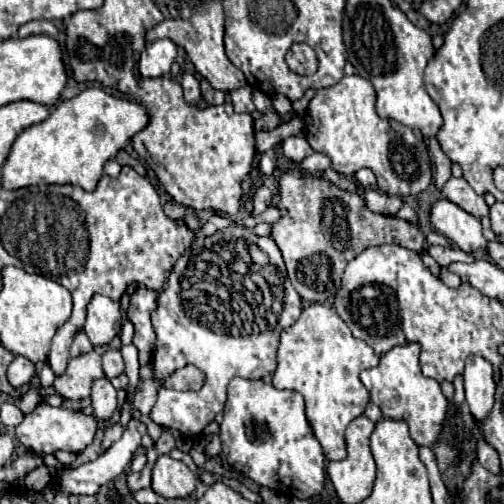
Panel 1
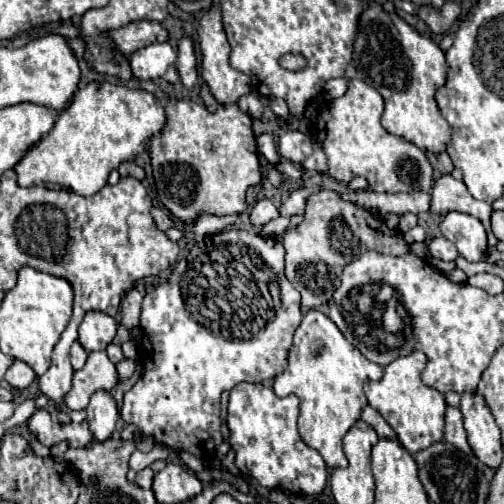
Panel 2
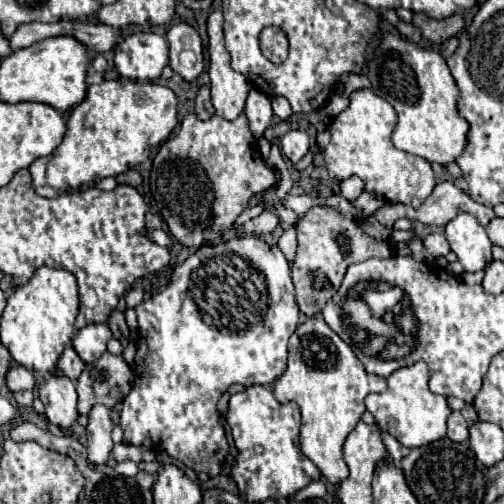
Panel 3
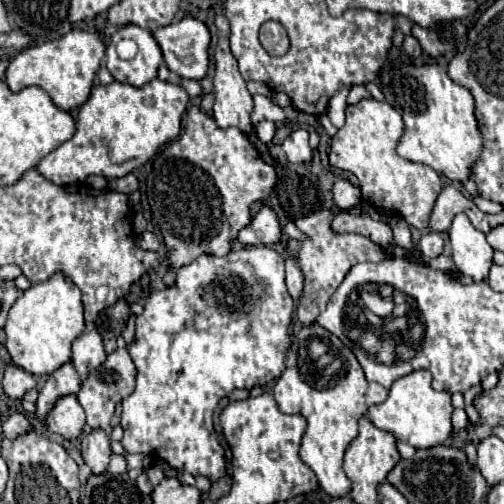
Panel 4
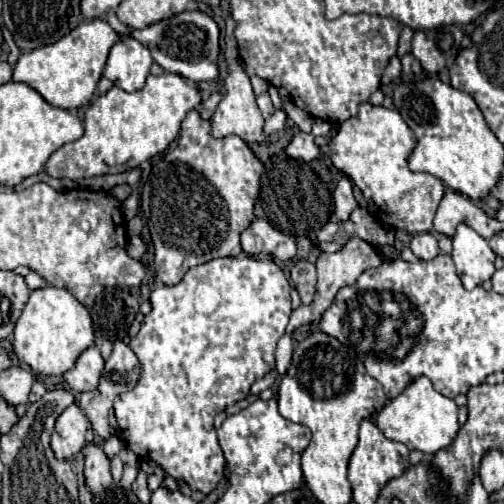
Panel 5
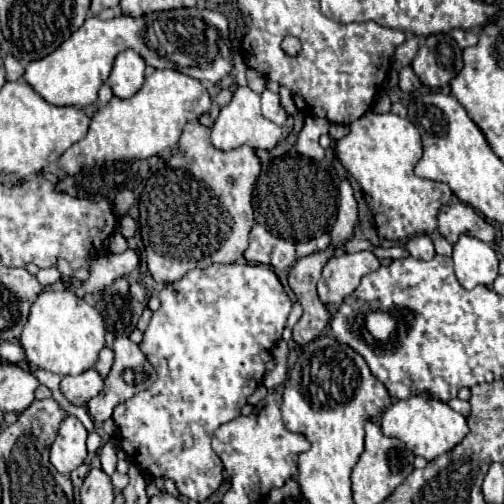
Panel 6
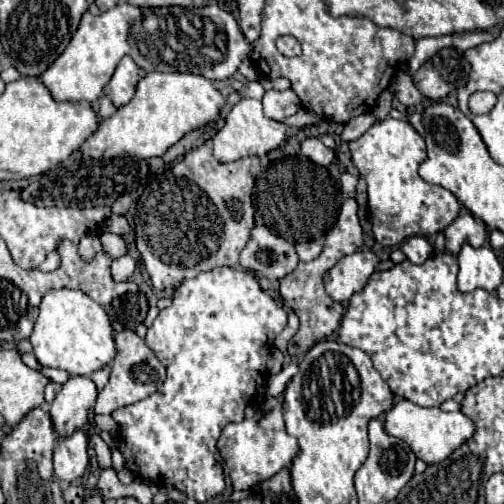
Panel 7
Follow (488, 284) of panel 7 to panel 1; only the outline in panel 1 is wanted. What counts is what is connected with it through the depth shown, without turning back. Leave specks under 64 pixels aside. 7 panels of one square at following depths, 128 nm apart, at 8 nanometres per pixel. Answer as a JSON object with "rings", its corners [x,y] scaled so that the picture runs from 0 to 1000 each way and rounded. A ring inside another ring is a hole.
{"rings":[[[873,393],[853,417],[853,440],[865,460],[881,464],[921,500],[944,500],[964,492],[964,472],[956,468],[952,433],[921,421],[909,405]]]}

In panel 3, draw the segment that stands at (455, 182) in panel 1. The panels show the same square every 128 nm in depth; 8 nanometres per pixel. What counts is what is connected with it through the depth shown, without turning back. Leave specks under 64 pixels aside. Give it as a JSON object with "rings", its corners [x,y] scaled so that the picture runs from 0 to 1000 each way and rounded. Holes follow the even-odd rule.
{"rings":[[[869,361],[849,397],[821,417],[821,437],[833,437],[849,448],[885,448],[913,421],[944,429],[944,437],[964,448],[980,433],[980,417],[937,397],[921,377],[901,361]]]}

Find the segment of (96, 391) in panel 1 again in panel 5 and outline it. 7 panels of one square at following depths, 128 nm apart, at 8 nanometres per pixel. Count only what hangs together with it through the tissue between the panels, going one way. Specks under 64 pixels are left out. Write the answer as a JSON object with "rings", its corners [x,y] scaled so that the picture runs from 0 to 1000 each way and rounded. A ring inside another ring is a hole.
{"rings":[[[183,877],[167,885],[167,909],[171,909],[171,960],[179,964],[183,980],[202,976],[206,968],[222,964],[222,940],[218,940],[218,909],[206,901],[202,885]]]}

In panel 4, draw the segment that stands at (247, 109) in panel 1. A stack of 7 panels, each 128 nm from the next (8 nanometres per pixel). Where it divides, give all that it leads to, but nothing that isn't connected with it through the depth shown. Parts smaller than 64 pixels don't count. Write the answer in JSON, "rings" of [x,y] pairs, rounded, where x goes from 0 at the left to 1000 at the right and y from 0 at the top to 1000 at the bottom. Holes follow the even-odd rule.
{"rings":[[[504,190],[504,218],[500,218],[500,250],[508,254],[512,242],[520,238],[536,238],[536,242],[563,242],[585,238],[593,228],[593,220],[583,212],[573,210],[571,214],[556,214],[548,210],[536,194],[528,190]]]}

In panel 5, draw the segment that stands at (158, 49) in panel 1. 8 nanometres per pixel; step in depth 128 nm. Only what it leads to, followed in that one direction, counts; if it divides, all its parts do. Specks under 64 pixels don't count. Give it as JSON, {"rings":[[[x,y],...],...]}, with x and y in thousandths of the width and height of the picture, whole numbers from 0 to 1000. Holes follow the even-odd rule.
{"rings":[[[226,24],[214,28],[214,48],[230,60],[238,79],[222,91],[214,107],[206,151],[222,159],[234,175],[250,183],[270,183],[286,171],[290,151],[298,147],[298,131],[306,123],[298,99],[258,71],[258,56],[242,48]]]}

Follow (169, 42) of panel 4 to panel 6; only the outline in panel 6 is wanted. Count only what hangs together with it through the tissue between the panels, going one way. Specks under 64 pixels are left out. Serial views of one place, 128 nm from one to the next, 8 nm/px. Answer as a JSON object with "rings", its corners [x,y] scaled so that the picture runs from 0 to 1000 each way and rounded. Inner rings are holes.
{"rings":[[[357,16],[357,20],[329,20],[329,24],[306,24],[290,28],[282,36],[262,36],[262,32],[230,32],[222,40],[198,40],[194,32],[179,28],[171,44],[127,83],[111,103],[67,119],[48,135],[48,163],[56,163],[91,202],[107,210],[175,210],[194,198],[194,175],[210,155],[218,151],[226,115],[234,103],[266,95],[290,127],[306,135],[341,135],[353,139],[369,151],[381,151],[389,159],[413,159],[413,163],[433,163],[448,147],[460,143],[460,83],[456,83],[456,60],[452,60],[452,40],[437,24],[425,20],[393,20],[393,16]]]}

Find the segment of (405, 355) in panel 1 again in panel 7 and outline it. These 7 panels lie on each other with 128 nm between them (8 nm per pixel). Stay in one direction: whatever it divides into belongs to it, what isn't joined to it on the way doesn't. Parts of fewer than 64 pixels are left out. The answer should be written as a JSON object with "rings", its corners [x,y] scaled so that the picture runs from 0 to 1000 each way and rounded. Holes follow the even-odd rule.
{"rings":[[[794,794],[778,813],[770,813],[762,849],[774,865],[802,873],[817,889],[825,909],[841,913],[845,921],[869,921],[885,913],[917,877],[937,869],[944,853],[940,837],[917,817],[877,817],[873,810],[841,810],[813,794]]]}

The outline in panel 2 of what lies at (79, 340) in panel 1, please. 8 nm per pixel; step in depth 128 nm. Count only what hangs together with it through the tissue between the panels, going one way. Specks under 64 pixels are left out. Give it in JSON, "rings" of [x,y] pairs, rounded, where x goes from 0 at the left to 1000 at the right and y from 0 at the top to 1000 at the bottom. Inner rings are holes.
{"rings":[[[147,679],[147,683],[143,683],[143,690],[139,690],[143,730],[147,730],[147,734],[159,734],[159,730],[167,726],[171,710],[175,710],[175,698],[163,690],[163,683],[159,683],[159,679]]]}

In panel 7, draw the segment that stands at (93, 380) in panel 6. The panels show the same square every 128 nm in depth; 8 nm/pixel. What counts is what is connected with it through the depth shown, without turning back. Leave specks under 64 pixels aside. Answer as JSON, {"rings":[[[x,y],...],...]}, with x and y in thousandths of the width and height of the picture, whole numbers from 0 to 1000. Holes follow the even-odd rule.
{"rings":[[[139,746],[135,758],[123,762],[123,774],[95,810],[115,865],[135,865],[163,849],[190,798],[190,786],[190,762],[175,746]]]}

